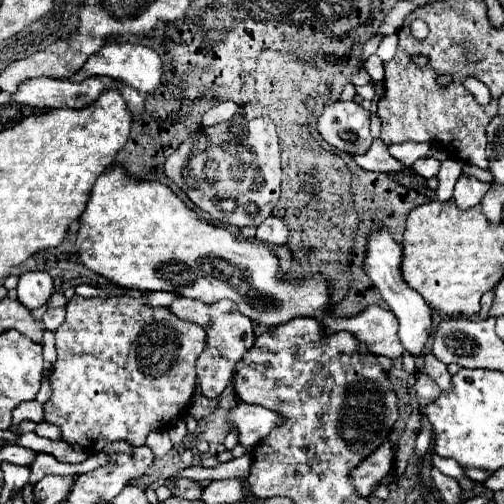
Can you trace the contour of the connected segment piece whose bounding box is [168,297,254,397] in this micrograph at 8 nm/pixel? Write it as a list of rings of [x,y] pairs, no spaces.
[[[180,297],[168,309],[174,311],[174,315],[178,315],[178,319],[186,319],[186,321],[192,321],[192,323],[198,323],[200,327],[204,327],[204,331],[206,331],[206,349],[202,351],[202,355],[196,361],[196,375],[198,375],[198,383],[202,387],[202,395],[204,397],[218,397],[230,385],[236,363],[242,359],[242,355],[254,343],[252,321],[248,317],[240,315],[236,303],[232,303],[228,299],[206,305],[198,299]]]

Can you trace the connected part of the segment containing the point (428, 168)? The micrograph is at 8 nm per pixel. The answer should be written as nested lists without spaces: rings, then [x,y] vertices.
[[[422,157],[422,159],[418,159],[418,161],[412,165],[412,169],[414,169],[414,171],[420,175],[420,177],[430,179],[430,177],[438,175],[440,163],[438,163],[436,159],[432,159],[432,157]]]

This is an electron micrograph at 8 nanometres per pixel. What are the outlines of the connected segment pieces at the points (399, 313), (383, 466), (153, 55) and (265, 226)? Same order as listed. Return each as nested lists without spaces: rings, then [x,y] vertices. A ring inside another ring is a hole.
[[[380,227],[378,231],[374,231],[368,241],[368,257],[364,261],[364,269],[370,275],[370,279],[374,281],[374,285],[378,287],[378,291],[380,291],[382,299],[386,301],[386,305],[390,307],[390,311],[398,317],[398,321],[400,321],[398,335],[400,335],[404,349],[418,357],[418,355],[422,355],[426,341],[430,337],[432,311],[430,311],[428,303],[422,299],[422,295],[418,295],[418,291],[414,291],[412,287],[406,287],[406,281],[402,279],[402,273],[400,273],[400,263],[402,263],[402,247],[390,237],[390,231],[386,227]]]
[[[384,443],[350,473],[350,481],[362,497],[370,497],[376,485],[392,471],[394,471],[394,447],[392,443]]]
[[[106,43],[98,53],[90,55],[90,59],[82,65],[80,71],[76,71],[70,79],[72,81],[84,81],[88,77],[106,75],[112,79],[118,79],[142,93],[152,93],[162,79],[162,61],[160,55],[144,45],[132,45],[132,43]]]
[[[268,217],[264,223],[260,223],[256,239],[262,243],[272,245],[284,245],[288,239],[288,225],[278,217]]]

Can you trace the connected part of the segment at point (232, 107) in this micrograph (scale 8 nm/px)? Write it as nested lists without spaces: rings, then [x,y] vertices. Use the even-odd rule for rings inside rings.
[[[226,100],[211,107],[202,117],[202,126],[209,127],[230,120],[238,111],[238,105],[234,101]]]

